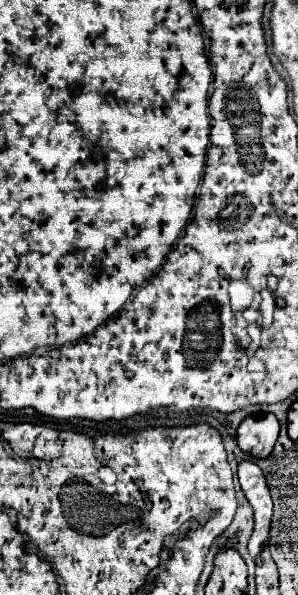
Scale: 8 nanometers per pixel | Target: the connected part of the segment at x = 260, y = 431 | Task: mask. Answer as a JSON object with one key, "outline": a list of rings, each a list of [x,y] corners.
{"outline":[[[274,415],[246,417],[238,427],[238,445],[244,453],[264,459],[278,439],[278,419]]]}

